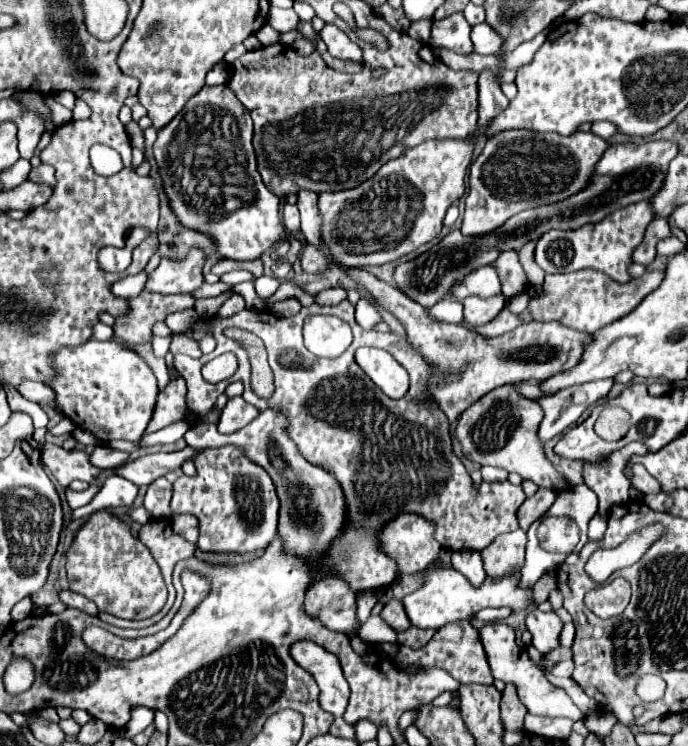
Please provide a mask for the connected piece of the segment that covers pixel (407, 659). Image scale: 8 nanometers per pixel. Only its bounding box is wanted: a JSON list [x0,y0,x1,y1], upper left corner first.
[393,621,493,685]

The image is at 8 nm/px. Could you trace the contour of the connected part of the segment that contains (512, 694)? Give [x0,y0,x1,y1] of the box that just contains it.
[501,683,527,729]

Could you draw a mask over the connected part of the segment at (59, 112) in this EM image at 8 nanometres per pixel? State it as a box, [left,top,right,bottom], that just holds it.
[43,95,73,125]

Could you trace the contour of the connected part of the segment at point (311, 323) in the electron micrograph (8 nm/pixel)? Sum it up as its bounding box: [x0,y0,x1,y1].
[303,315,353,357]

